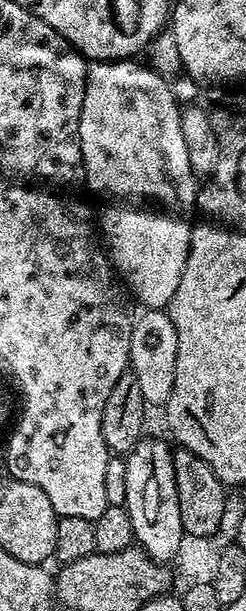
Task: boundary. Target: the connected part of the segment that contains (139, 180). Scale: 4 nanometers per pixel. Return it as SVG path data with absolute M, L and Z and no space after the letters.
M96 61L89 66L80 114L80 148L87 190L112 202L98 211L98 227L113 268L118 269L119 278L123 282L124 279L128 282L141 308L164 309L178 290L178 281L182 281L182 269L190 249L192 223L176 215L163 215L160 211L124 207L124 202L128 195L145 195L160 203L181 203L191 208L198 194L198 176L190 169L186 141L182 138L182 107L174 97L169 80L163 79L143 62L136 62L140 61Z

